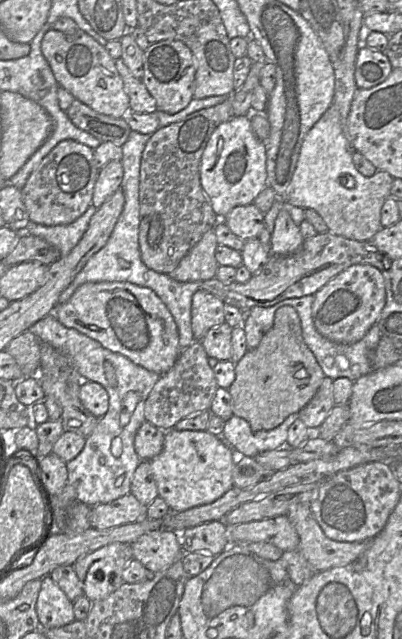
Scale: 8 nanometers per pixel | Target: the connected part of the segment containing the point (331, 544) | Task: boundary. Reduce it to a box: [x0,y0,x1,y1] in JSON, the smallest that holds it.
[287,504,370,571]

